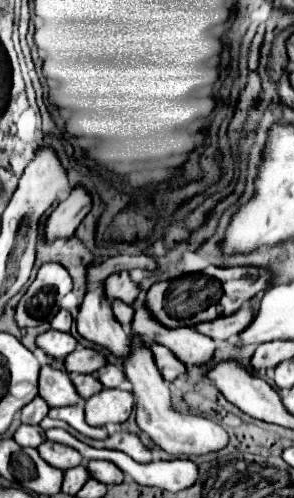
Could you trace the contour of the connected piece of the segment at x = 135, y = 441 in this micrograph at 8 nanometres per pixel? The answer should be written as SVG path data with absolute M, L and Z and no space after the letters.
M77 430L73 432L75 438L87 442L93 448L109 448L109 450L119 450L125 452L127 456L131 456L135 462L151 462L151 450L143 446L143 442L139 440L137 434L129 434L129 432L117 432L105 440L93 440L87 436L81 436Z

